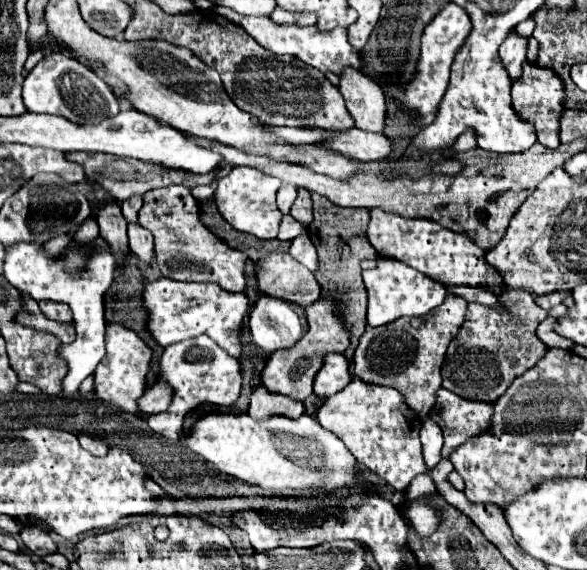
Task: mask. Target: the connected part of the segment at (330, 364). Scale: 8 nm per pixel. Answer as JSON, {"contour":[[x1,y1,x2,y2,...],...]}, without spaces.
{"contour":[[325,354,323,366,319,368,317,378,313,382,315,394,319,398,329,398,331,394,339,392,349,382,351,382,351,374,349,374,349,362,345,362,345,356]]}

